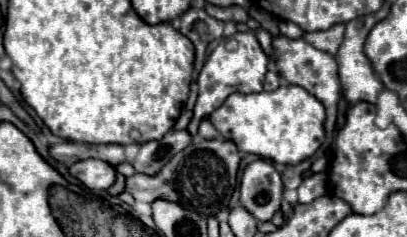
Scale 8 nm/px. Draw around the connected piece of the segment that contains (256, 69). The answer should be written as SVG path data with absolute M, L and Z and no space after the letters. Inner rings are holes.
M245 31L245 33L235 33L233 37L225 37L215 49L213 53L207 57L201 73L199 73L199 99L195 105L195 115L189 123L189 133L195 135L199 121L205 115L211 115L231 93L257 93L263 89L263 81L265 81L265 73L267 73L267 65L269 65L269 57L267 53L261 49L255 33Z

